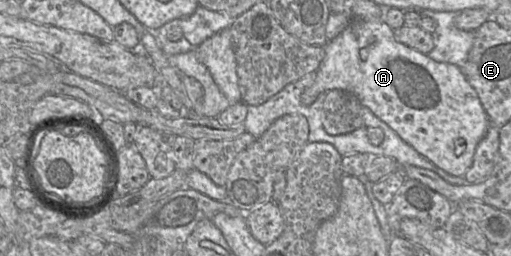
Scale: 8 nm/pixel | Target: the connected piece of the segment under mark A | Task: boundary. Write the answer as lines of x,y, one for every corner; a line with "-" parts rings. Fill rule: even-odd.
351,21
350,24
334,39
328,41
324,46
324,57
315,72
314,83
307,87
301,95
303,105
311,105
324,91
342,90
355,95
360,103
369,108
374,115
393,129
406,143
412,146
419,154
428,159
438,168
453,176
464,176
473,163
477,144
484,137
490,120
480,102
477,92
470,85
461,68
453,64
440,63
431,59
427,54
418,52
400,42
395,38
395,33
384,21

